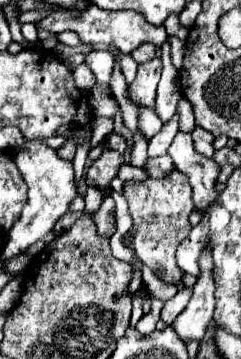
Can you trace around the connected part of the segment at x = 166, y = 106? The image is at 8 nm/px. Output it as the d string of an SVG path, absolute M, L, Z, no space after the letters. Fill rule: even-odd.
M169 40L161 46L161 60L163 60L163 74L161 74L161 82L157 88L157 98L155 98L155 112L157 116L165 122L169 122L175 116L177 110L177 102L181 98L181 88L179 88L179 72L173 68L171 60L169 60L169 50L171 44Z

